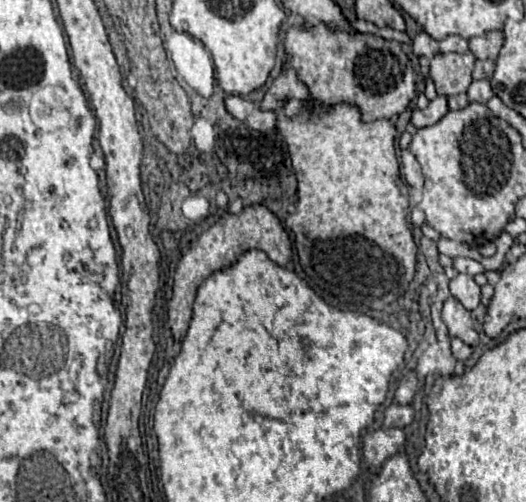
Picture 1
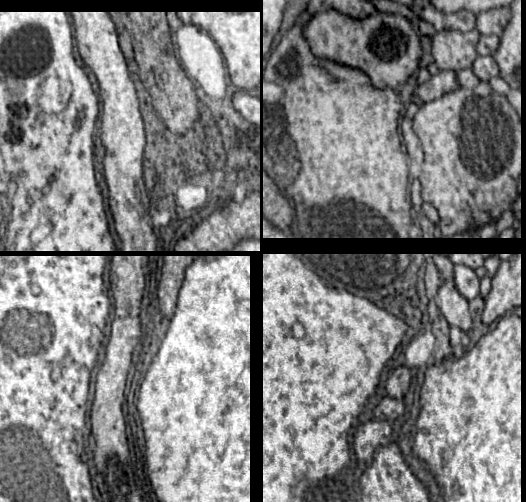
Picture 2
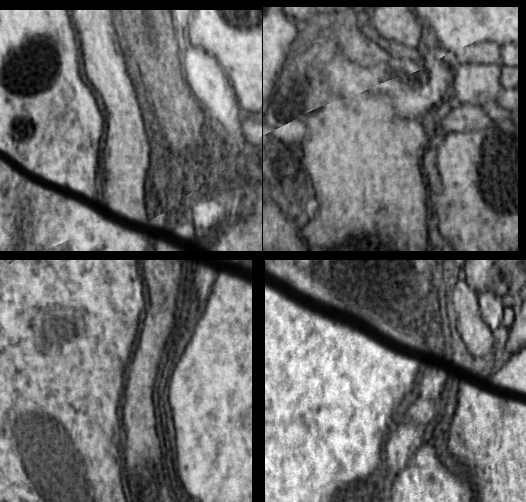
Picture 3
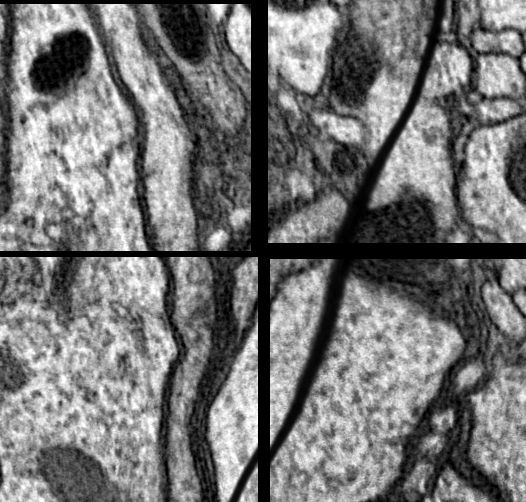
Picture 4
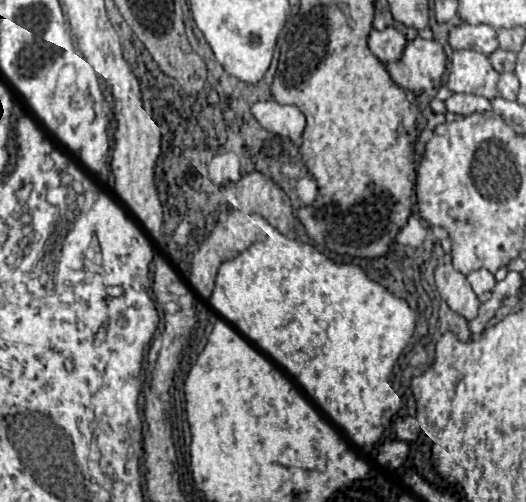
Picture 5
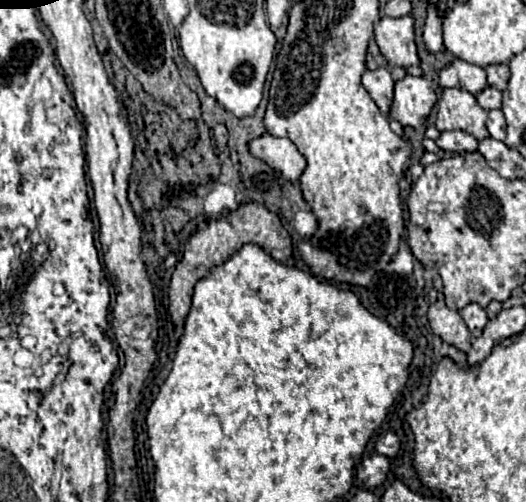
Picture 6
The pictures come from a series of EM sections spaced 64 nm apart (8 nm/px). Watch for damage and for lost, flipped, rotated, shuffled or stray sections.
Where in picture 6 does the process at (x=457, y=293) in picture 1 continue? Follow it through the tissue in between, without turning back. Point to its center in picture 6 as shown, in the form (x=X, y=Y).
(x=474, y=315)

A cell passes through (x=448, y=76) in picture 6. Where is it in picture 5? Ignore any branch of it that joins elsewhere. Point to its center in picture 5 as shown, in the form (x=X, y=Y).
(x=484, y=38)

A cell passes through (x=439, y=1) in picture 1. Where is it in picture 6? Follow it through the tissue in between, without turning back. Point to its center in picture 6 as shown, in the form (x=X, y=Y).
(x=496, y=26)

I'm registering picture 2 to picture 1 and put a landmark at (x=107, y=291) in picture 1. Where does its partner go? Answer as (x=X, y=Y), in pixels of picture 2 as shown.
(x=96, y=273)

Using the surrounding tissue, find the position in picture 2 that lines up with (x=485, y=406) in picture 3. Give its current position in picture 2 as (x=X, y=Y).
(x=448, y=410)

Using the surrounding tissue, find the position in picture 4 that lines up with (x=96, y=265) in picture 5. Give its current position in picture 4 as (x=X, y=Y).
(x=112, y=300)

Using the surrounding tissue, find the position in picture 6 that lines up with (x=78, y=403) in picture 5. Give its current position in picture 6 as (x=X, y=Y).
(x=40, y=440)

